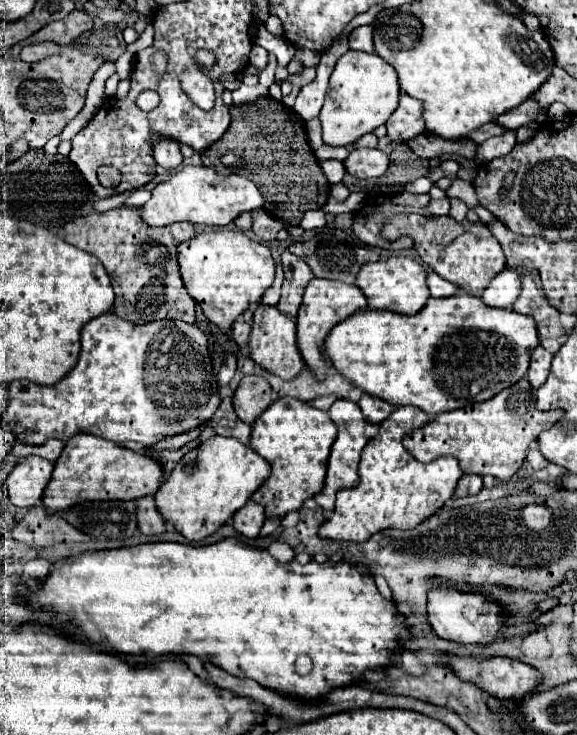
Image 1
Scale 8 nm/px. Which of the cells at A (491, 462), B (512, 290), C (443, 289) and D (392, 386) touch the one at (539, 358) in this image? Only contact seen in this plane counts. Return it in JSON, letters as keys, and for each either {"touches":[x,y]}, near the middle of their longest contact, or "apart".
{"A":{"touches":[530,384]},"B":"apart","C":"apart","D":{"touches":[530,359]}}

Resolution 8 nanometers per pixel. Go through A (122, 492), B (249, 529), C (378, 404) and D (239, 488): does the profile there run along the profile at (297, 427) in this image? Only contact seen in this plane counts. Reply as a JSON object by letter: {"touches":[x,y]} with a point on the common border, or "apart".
{"A":"apart","B":{"touches":[259,505]},"C":"apart","D":{"touches":[267,463]}}

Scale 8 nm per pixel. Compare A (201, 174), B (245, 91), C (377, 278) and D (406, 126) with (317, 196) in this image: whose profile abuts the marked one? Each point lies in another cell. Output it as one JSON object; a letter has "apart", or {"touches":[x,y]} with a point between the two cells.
{"A":{"touches":[258,188]},"B":{"touches":[251,101]},"C":"apart","D":"apart"}

